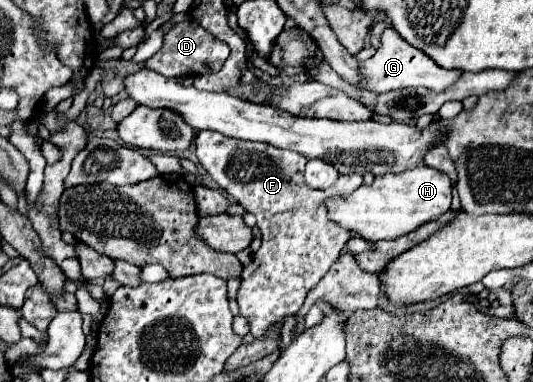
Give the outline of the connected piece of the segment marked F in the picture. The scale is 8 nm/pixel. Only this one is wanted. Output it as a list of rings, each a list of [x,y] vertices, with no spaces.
[[[199,131],[195,145],[197,145],[199,163],[205,167],[205,171],[217,181],[217,185],[223,191],[227,191],[227,195],[231,195],[239,205],[243,205],[249,213],[257,217],[257,227],[263,233],[261,249],[253,255],[251,265],[243,269],[243,281],[237,293],[239,311],[247,319],[251,327],[251,335],[263,337],[263,333],[271,323],[279,321],[285,315],[295,315],[299,311],[307,293],[321,281],[323,273],[327,273],[329,267],[337,261],[343,245],[351,239],[353,235],[351,231],[343,229],[341,225],[335,225],[335,221],[327,217],[325,201],[329,197],[345,197],[347,193],[353,193],[357,187],[363,185],[363,177],[359,173],[339,175],[339,181],[333,187],[319,191],[305,185],[303,169],[307,159],[303,159],[295,151],[277,149],[273,145],[257,143],[257,141],[239,141],[215,131]]]

